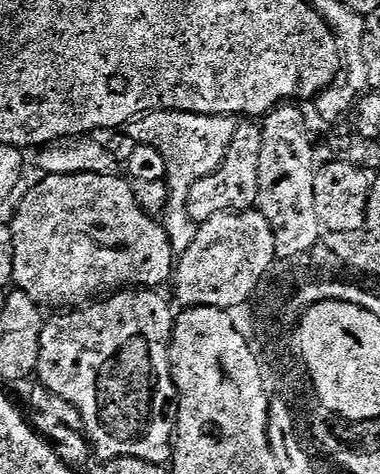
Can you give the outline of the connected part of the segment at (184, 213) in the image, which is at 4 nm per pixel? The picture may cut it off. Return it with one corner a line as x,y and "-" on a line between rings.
150,111
128,124
128,135
146,143
159,153
167,165
164,182
169,183
169,204
165,207
163,226
173,243
174,252
182,253
193,246
195,224
189,217
189,190
203,177
214,175
225,159
235,137
238,120
232,115
197,115
194,111

